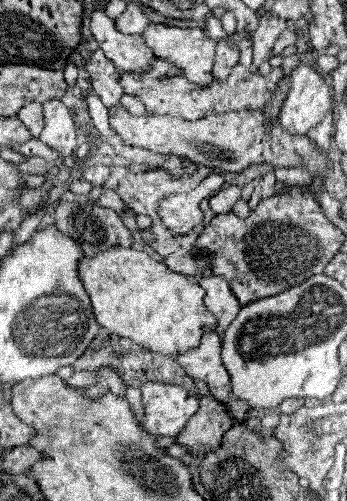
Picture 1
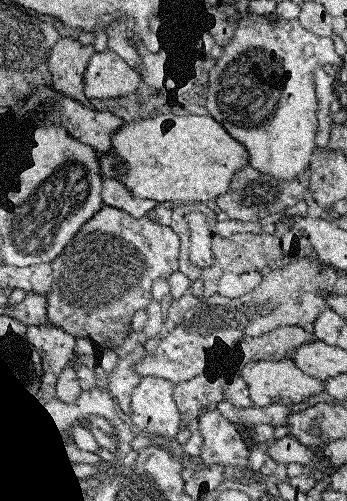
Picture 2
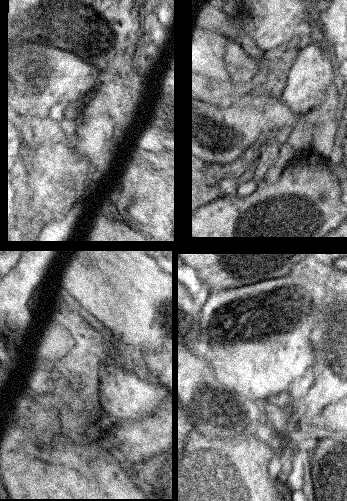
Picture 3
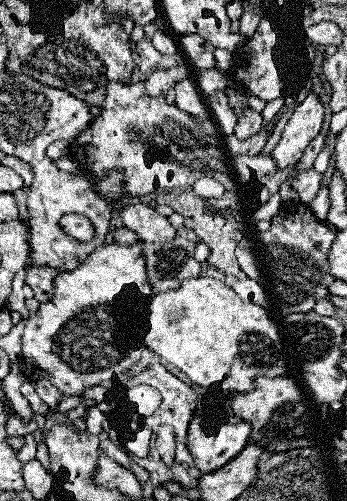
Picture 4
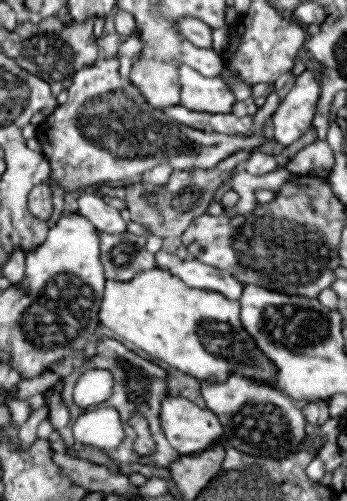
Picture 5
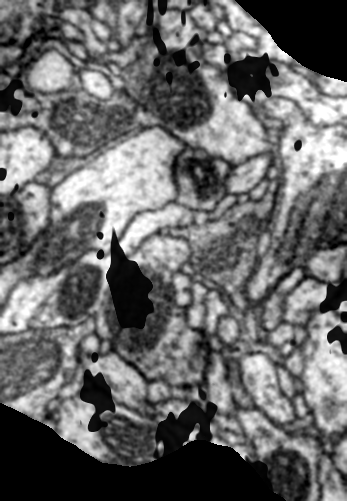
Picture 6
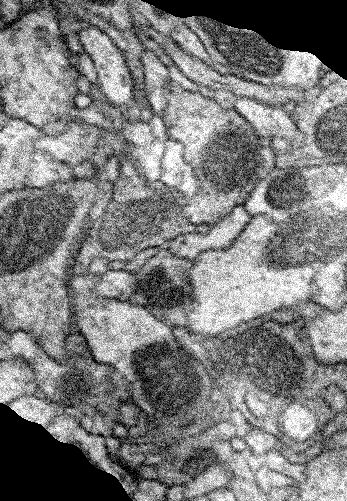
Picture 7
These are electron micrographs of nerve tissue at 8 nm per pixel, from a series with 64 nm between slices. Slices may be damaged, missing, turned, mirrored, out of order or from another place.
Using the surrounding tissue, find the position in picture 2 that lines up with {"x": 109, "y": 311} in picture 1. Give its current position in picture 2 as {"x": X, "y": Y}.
{"x": 208, "y": 132}

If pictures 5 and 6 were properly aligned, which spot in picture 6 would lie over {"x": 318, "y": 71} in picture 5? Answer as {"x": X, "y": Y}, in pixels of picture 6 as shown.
{"x": 290, "y": 429}

